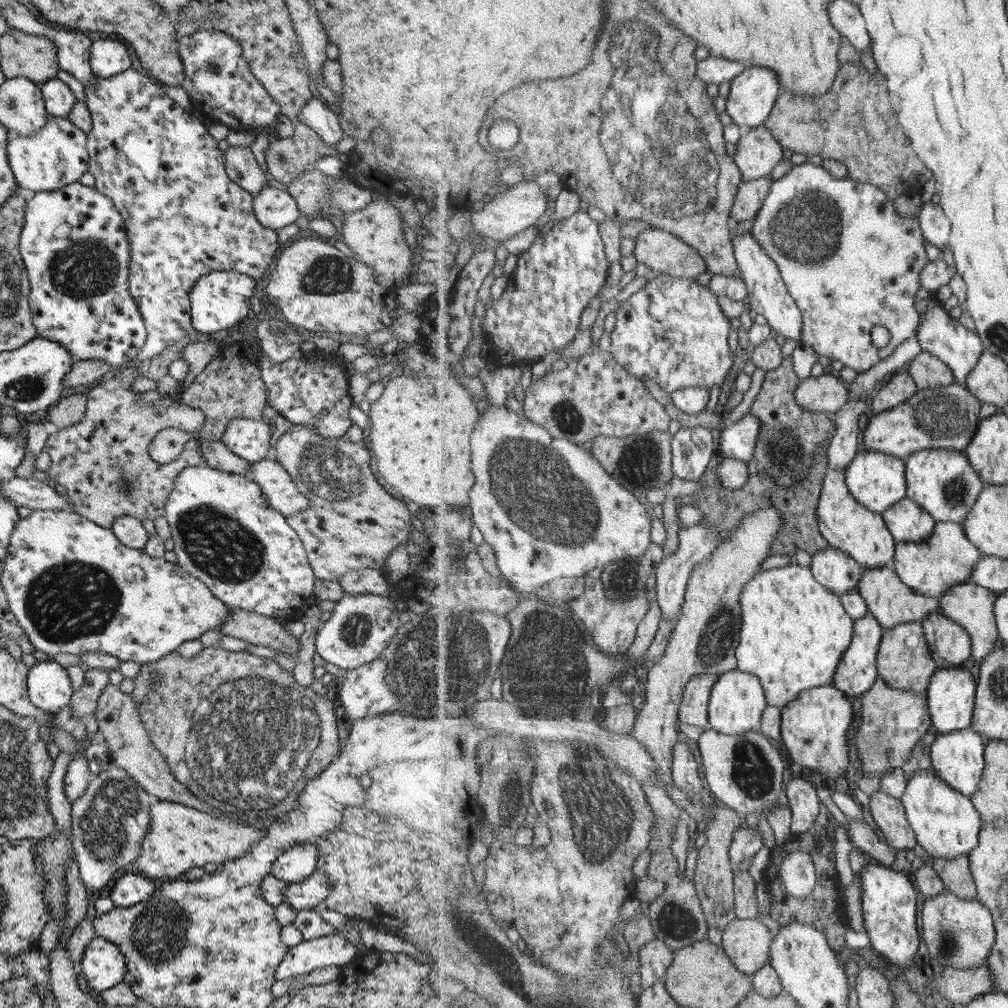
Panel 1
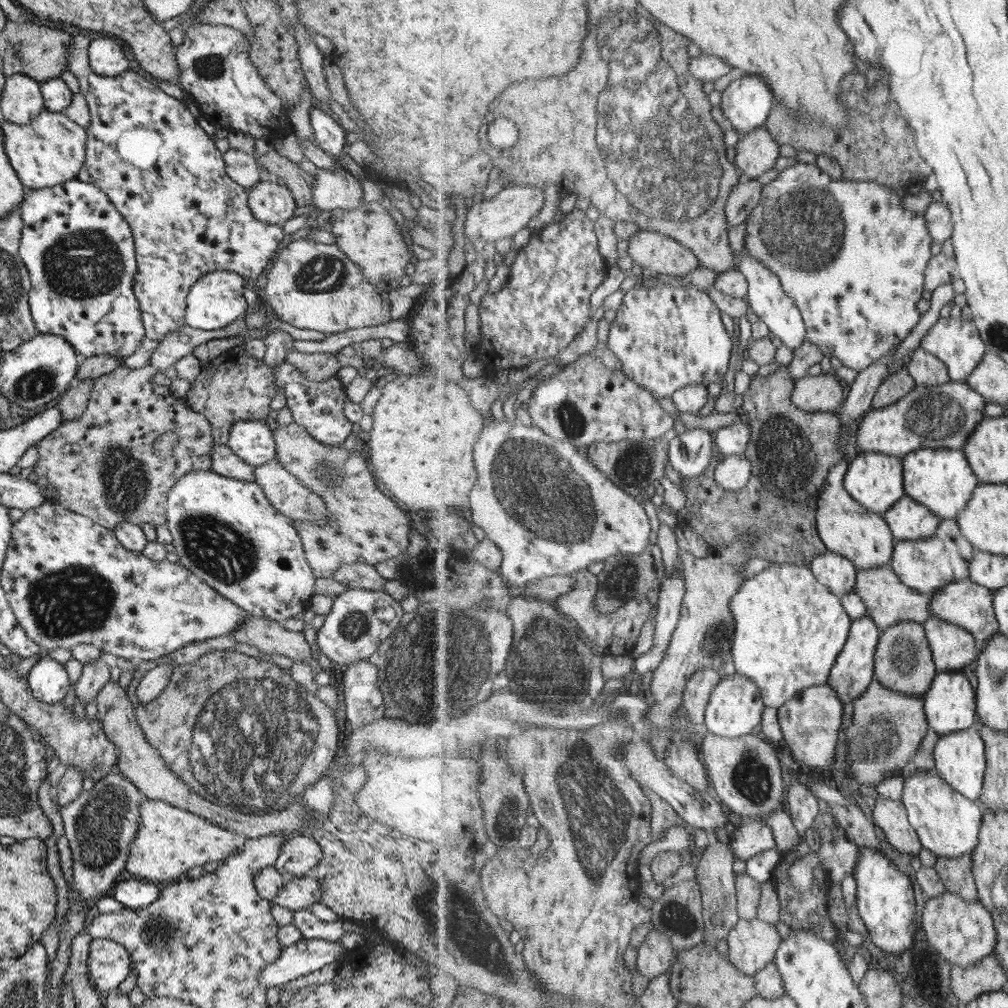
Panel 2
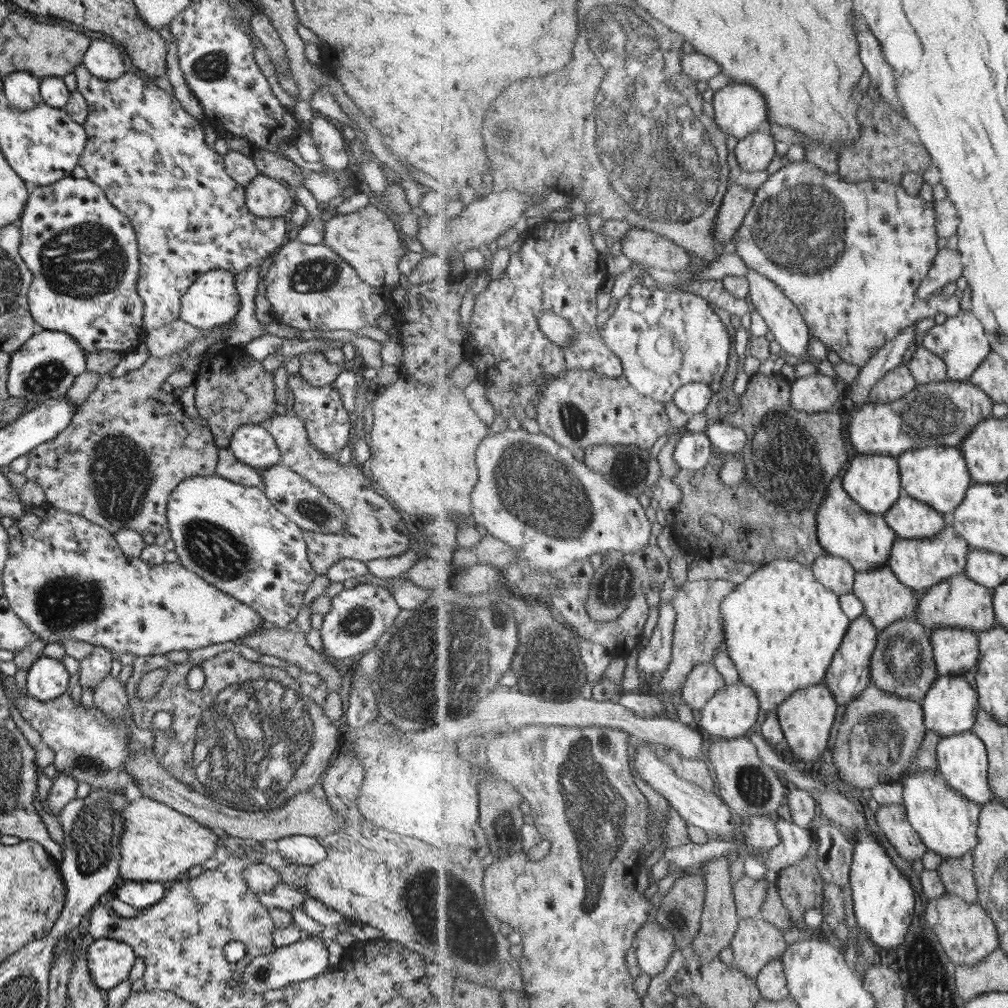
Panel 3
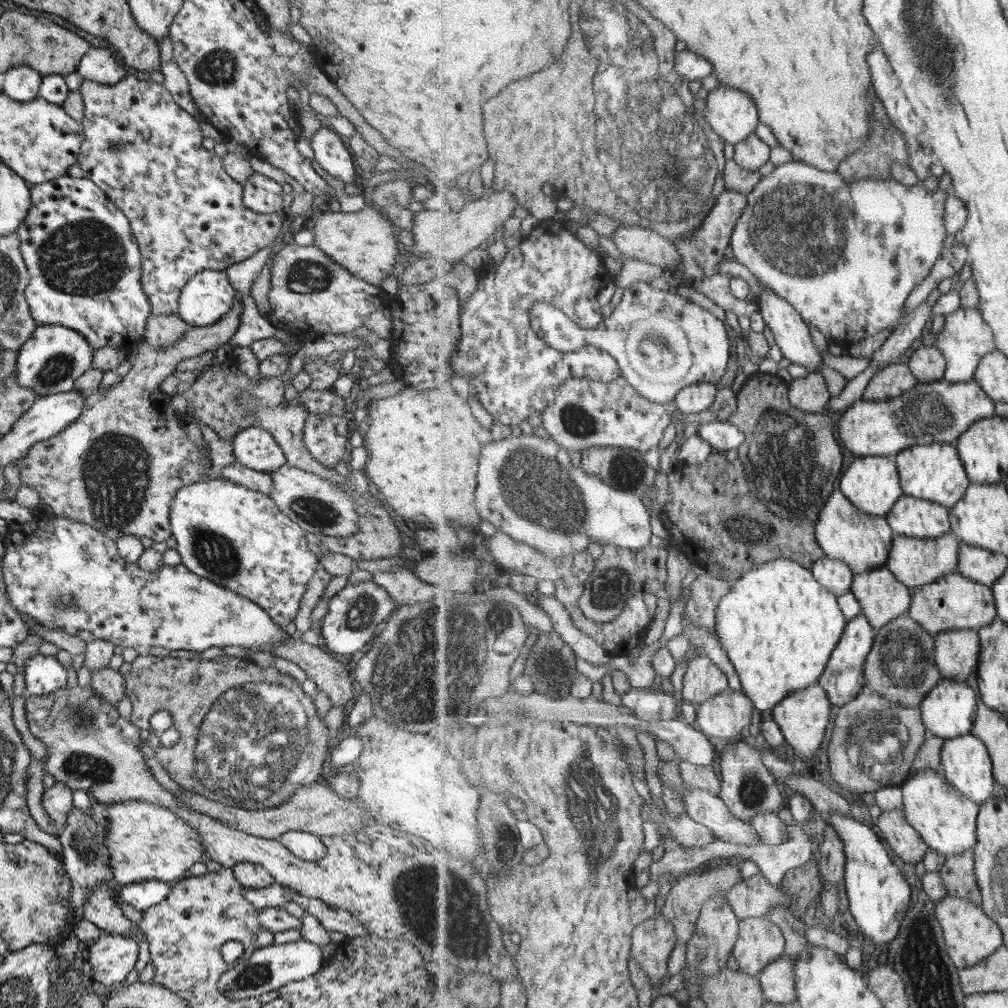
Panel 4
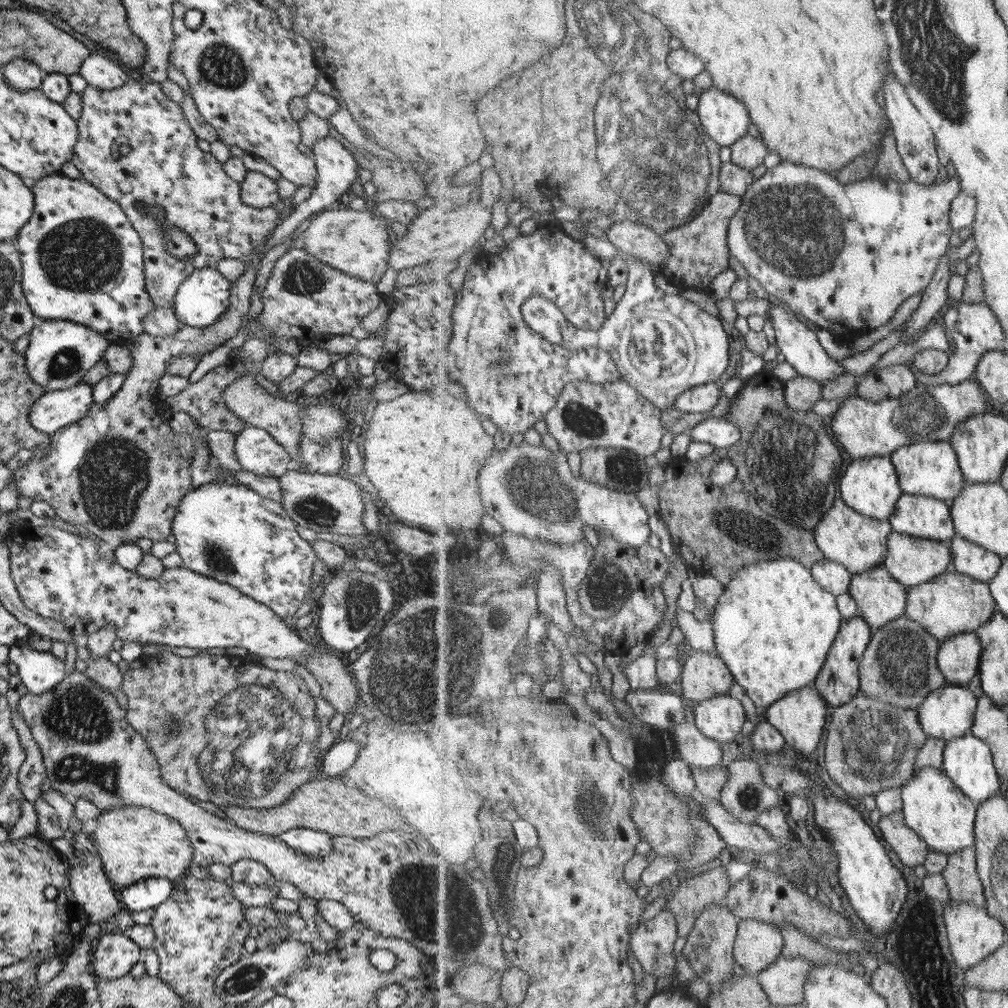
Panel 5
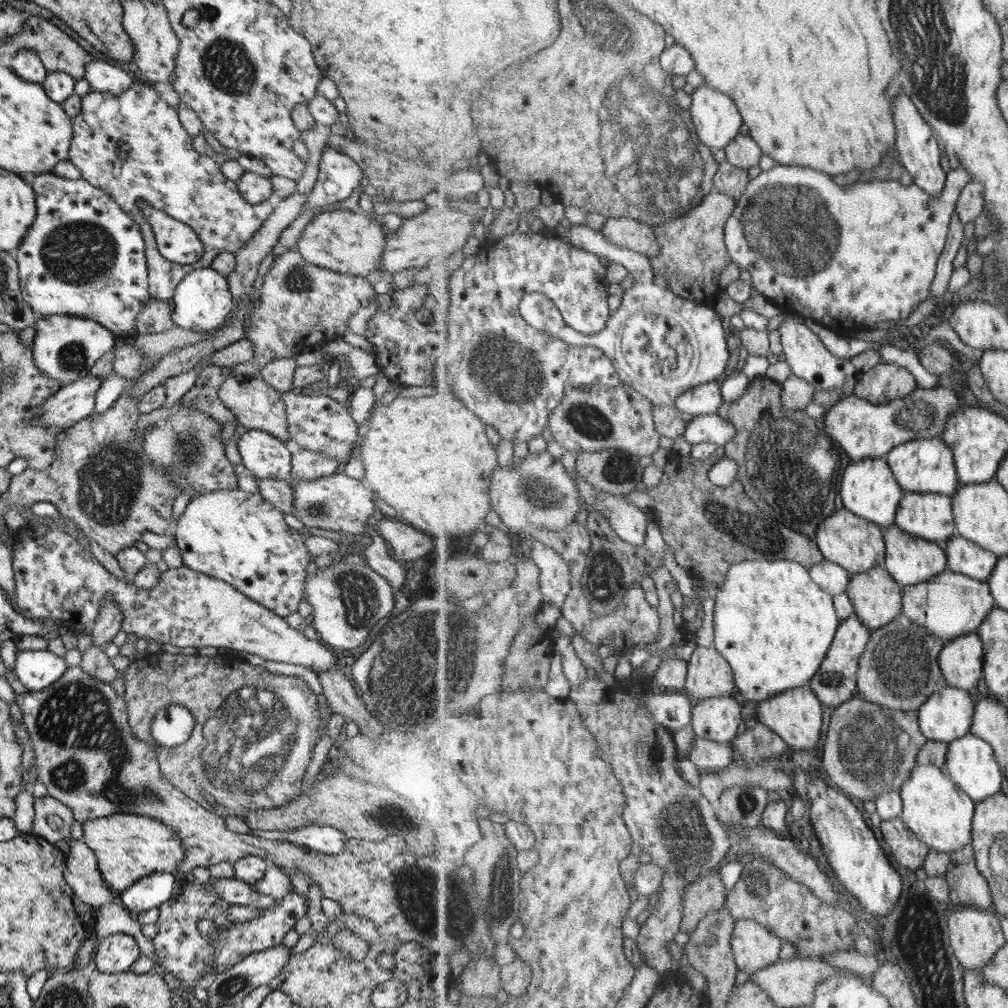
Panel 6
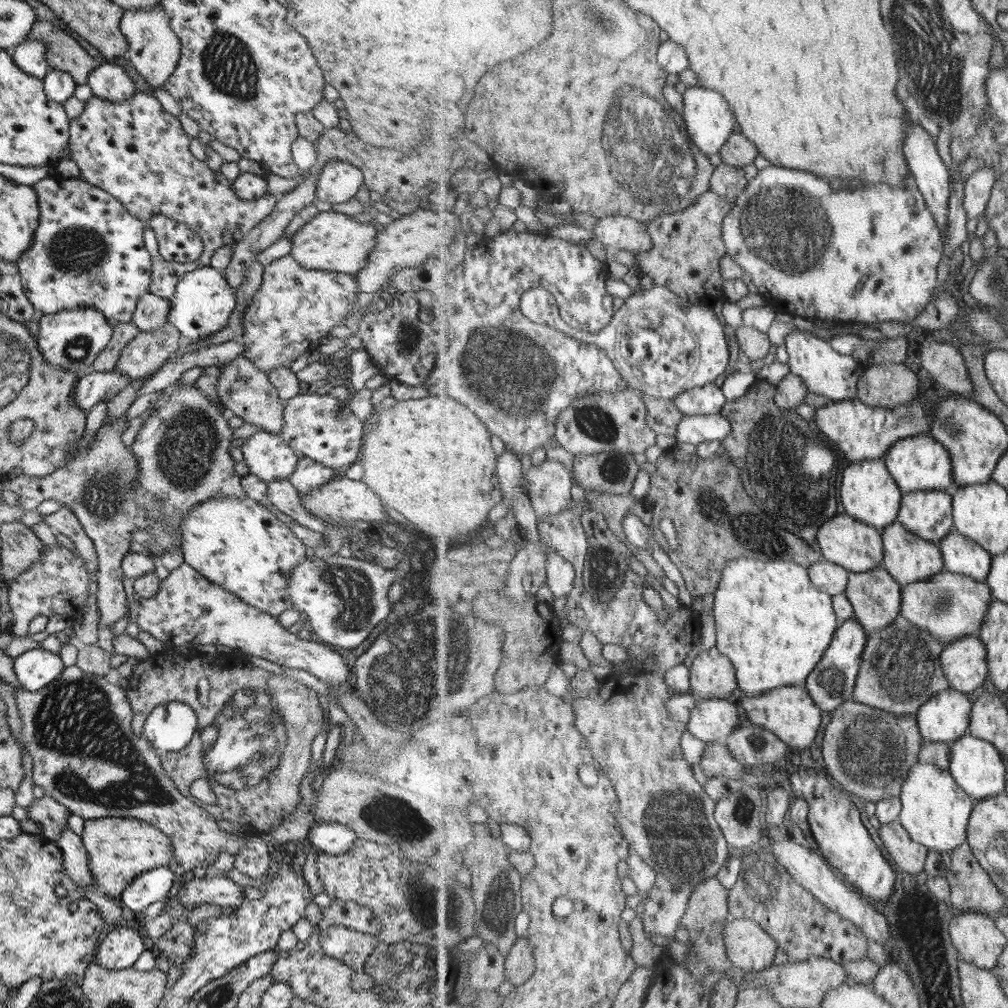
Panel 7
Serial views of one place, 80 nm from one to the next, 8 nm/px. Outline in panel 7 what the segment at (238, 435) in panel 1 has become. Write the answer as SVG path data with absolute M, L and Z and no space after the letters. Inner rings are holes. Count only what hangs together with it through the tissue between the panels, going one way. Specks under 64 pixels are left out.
M265 431L243 439L238 454L248 466L248 474L257 476L266 484L288 481L298 459L279 434Z

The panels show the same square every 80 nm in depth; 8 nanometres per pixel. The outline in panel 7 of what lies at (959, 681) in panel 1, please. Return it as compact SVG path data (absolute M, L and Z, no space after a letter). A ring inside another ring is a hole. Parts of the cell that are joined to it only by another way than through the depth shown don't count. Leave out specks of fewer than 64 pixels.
M949 688L936 693L917 712L921 734L929 742L954 743L969 734L973 707L966 692Z

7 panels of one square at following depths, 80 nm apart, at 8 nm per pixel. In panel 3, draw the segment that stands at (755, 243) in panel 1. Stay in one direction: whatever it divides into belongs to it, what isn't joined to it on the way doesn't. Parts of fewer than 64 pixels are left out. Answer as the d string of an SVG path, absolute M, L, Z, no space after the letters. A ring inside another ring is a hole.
M749 269L746 277L750 282L750 299L754 310L766 320L770 332L774 335L774 340L782 349L782 353L786 355L788 360L809 361L807 348L809 348L811 333L800 308L774 280L760 273L757 269Z

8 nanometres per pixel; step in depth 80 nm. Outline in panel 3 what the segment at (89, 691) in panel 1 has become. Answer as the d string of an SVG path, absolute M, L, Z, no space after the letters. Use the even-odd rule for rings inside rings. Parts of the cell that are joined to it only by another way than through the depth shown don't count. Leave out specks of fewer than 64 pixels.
M94 646L85 658L80 658L77 684L80 689L88 687L92 690L96 683L109 673L111 653L108 648Z

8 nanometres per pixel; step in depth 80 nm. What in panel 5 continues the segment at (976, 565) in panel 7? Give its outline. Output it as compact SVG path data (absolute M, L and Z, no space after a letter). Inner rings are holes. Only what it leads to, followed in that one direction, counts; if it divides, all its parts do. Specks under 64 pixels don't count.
M956 535L951 540L953 567L959 573L989 583L1002 567L1004 559L996 552Z

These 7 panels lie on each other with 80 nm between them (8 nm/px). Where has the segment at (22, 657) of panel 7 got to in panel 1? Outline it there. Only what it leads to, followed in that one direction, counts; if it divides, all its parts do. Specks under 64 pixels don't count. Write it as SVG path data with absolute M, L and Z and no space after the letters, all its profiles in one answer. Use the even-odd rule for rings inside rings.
M54 660L36 661L26 674L26 695L35 708L57 714L72 695L65 667Z

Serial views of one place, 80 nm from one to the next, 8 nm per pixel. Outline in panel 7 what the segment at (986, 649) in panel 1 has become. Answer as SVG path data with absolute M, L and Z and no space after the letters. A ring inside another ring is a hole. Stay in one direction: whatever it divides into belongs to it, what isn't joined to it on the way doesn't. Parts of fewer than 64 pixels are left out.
M943 570L930 579L903 586L902 615L947 646L963 637L978 635L993 598L988 582Z

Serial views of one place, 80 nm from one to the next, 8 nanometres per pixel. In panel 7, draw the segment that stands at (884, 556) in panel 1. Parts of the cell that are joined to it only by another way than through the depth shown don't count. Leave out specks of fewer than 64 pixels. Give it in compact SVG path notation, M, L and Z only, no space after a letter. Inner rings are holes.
M843 511L828 520L819 529L818 543L823 558L849 569L850 572L872 571L882 566L884 562L882 530L861 522Z

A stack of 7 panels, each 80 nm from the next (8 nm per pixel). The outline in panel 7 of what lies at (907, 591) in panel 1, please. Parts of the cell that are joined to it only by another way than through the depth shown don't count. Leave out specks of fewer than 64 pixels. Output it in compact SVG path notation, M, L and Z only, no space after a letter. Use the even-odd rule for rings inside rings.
M884 566L864 573L851 572L846 595L854 606L855 618L864 625L868 633L887 628L902 614L902 591L893 575Z

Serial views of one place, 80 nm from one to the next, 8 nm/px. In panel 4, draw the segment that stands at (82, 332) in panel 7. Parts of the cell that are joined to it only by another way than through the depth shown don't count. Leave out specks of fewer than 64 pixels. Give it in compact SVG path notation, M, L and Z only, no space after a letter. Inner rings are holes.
M37 324L31 336L21 344L15 362L15 381L31 389L35 399L73 389L77 378L91 367L93 347L74 330L59 324Z

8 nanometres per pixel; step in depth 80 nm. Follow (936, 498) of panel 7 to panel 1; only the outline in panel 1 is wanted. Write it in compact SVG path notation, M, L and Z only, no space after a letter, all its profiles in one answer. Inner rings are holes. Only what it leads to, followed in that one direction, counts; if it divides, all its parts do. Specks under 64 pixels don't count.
M906 497L883 512L885 522L898 542L919 542L936 530L936 520L917 501Z

